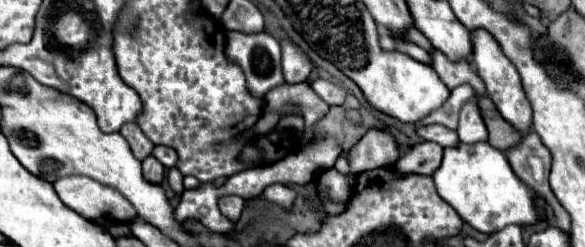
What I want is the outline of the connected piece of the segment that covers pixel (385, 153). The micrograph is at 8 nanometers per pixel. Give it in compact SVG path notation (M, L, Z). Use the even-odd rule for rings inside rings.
M369 129L349 151L347 161L351 169L357 173L375 169L375 167L387 167L393 165L399 159L397 155L397 143L387 131Z

